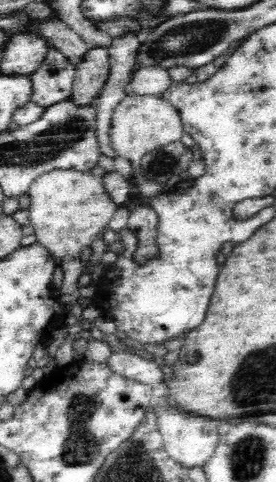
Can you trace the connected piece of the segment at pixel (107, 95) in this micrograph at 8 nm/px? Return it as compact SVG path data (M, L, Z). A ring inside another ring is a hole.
M133 27L127 29L124 38L116 38L114 44L107 50L108 54L108 79L105 81L104 87L101 89L96 101L91 107L94 110L96 142L102 155L116 159L119 155L110 146L110 126L111 126L111 113L114 111L115 105L128 93L129 81L132 77L133 70L139 65L137 61L140 42L134 38Z

